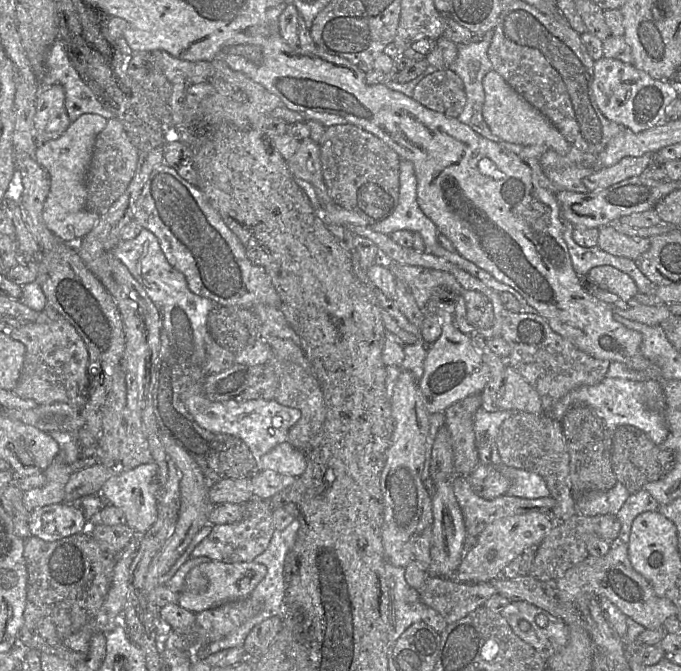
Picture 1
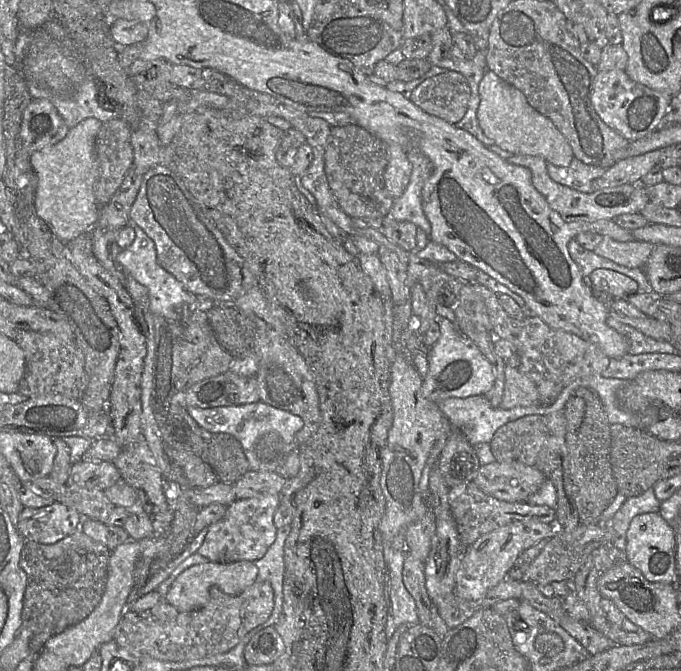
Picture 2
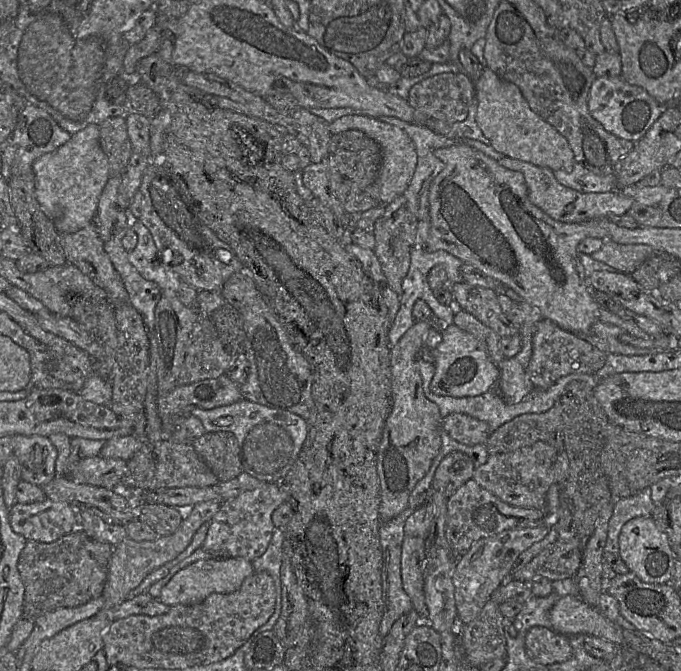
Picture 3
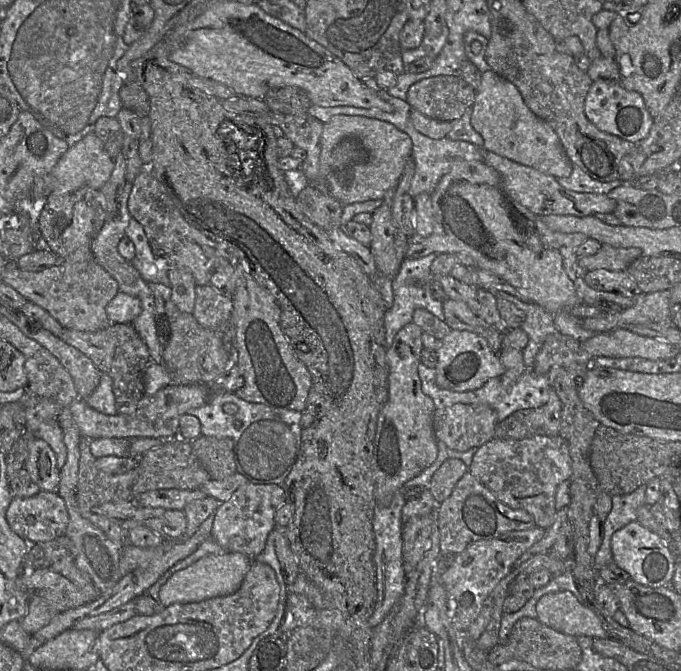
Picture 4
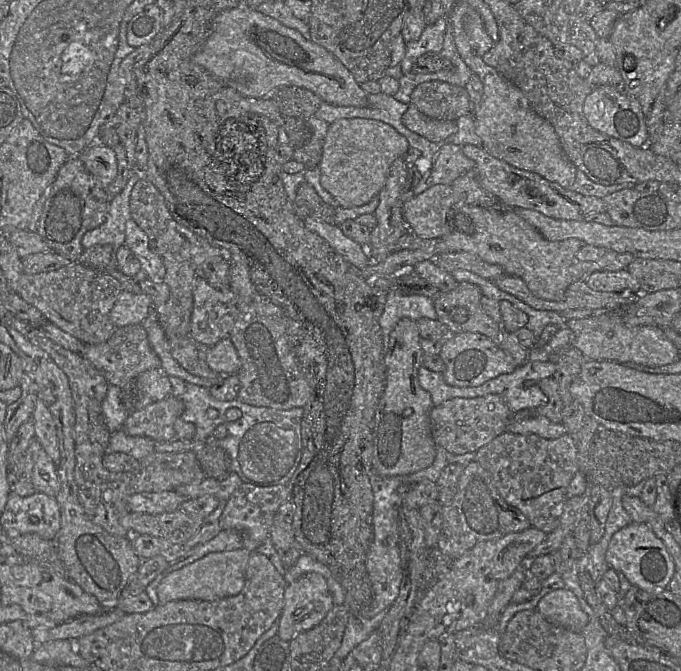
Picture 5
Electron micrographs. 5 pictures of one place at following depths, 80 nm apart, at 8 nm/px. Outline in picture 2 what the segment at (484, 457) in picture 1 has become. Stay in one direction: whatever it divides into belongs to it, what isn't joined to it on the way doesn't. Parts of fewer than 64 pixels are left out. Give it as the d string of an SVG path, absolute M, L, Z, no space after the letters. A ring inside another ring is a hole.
M474 395L464 398L450 397L439 403L439 408L452 428L459 430L473 444L490 443L495 432L502 425L529 414L548 414L551 404L538 403L532 406L519 406L511 409L493 407L485 395Z

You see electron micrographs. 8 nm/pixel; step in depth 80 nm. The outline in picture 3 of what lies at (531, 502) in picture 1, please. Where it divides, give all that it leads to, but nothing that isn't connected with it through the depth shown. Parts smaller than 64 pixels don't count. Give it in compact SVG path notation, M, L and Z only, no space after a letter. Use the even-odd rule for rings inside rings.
M473 478L460 486L447 500L445 538L453 552L466 552L479 539L503 531L549 525L545 511L509 505L482 488Z

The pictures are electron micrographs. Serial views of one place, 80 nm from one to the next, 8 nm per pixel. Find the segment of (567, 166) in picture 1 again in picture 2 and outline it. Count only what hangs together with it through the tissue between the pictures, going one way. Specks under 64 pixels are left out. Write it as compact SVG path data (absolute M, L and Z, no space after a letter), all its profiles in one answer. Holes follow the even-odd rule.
M576 157L568 167L547 163L547 172L553 181L583 193L595 191L592 181L602 176L605 170L602 167L585 164Z

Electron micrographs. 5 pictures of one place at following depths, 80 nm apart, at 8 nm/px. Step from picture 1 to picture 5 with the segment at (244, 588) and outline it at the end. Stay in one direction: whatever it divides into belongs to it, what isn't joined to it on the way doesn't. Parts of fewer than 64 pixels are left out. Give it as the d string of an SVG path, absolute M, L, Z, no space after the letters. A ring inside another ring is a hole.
M246 549L209 553L165 576L157 586L158 603L175 600L215 601L236 595L243 587L250 552Z

